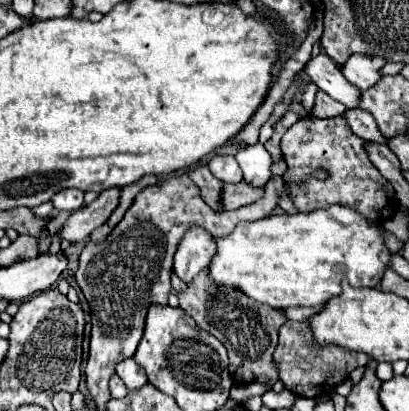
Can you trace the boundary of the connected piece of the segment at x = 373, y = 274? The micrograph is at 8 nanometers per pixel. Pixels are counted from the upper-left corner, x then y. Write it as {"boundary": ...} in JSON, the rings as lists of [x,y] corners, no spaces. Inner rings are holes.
{"boundary":[[[332,206],[294,216],[274,214],[254,222],[240,222],[228,236],[214,238],[214,242],[216,254],[208,264],[210,280],[216,286],[240,290],[248,298],[278,310],[288,306],[320,306],[330,296],[340,294],[342,280],[348,280],[352,286],[378,286],[390,258],[382,240],[382,228],[364,222],[360,214],[346,206]]]}

